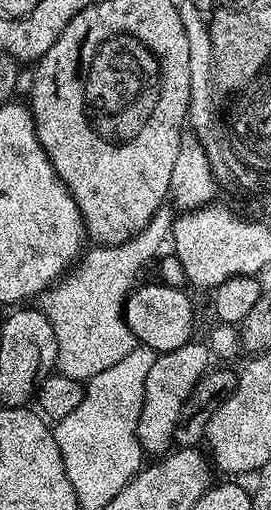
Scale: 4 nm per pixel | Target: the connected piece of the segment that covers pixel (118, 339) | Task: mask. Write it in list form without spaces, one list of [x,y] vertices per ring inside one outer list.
[[[171,207],[159,208],[151,222],[137,236],[121,244],[89,247],[67,275],[40,293],[38,307],[46,314],[46,318],[50,318],[50,326],[54,326],[54,338],[58,342],[56,368],[59,375],[81,382],[90,381],[102,374],[102,370],[117,365],[126,354],[138,347],[136,335],[123,318],[96,320],[96,300],[123,302],[128,299],[141,279],[140,271],[161,255],[160,247],[172,235],[173,221]]]

